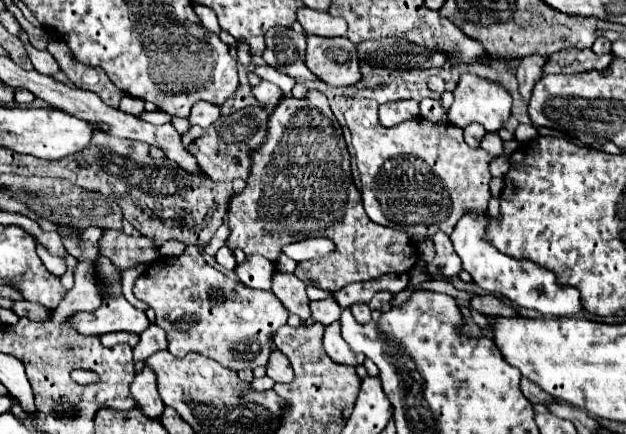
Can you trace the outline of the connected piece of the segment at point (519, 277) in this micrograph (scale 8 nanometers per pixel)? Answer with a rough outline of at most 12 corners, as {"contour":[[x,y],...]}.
{"contour":[[487,213],[451,233],[463,269],[519,307],[565,317],[579,291],[529,259],[485,241]]}

